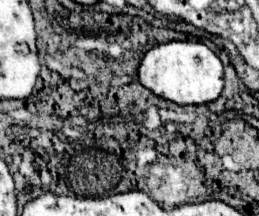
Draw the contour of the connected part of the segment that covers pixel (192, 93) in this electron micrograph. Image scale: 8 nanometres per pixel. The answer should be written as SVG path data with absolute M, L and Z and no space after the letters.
M200 40L158 44L146 52L138 68L140 84L156 96L176 104L208 104L222 94L224 88L224 64L220 58Z

